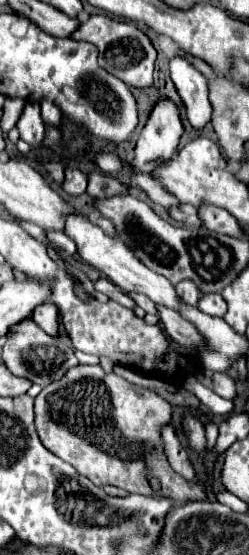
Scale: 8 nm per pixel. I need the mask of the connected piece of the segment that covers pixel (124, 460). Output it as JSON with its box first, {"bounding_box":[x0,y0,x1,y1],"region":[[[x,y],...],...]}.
{"bounding_box":[34,365,206,503],"region":[[[78,365],[60,381],[42,389],[34,401],[34,409],[42,443],[60,459],[72,463],[82,475],[88,475],[98,487],[116,485],[128,493],[152,495],[144,475],[148,467],[156,463],[156,475],[160,475],[164,497],[172,497],[176,503],[206,497],[200,481],[186,481],[166,461],[160,427],[170,423],[172,405],[156,391],[132,385],[114,373],[108,375],[100,365]]]}

